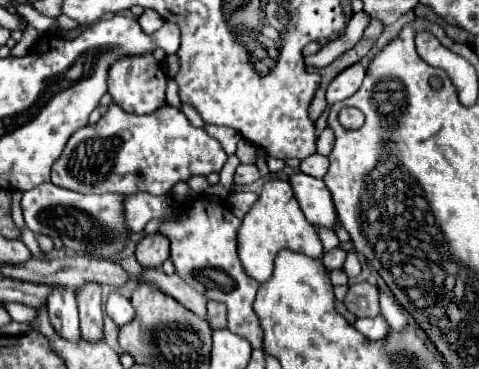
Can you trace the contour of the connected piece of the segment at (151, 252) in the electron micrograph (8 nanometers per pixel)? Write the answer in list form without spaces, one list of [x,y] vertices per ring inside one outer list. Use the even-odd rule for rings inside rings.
[[[160,232],[146,234],[136,246],[136,258],[144,268],[162,268],[168,256],[170,256],[170,240]]]

